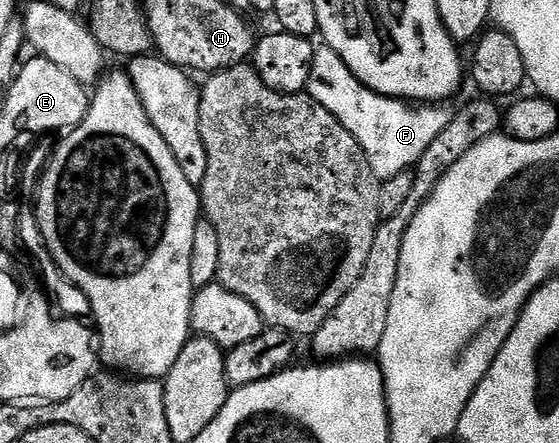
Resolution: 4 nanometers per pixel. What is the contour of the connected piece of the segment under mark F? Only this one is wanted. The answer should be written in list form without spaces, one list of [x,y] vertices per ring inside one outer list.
[[[324,45],[316,48],[307,93],[357,139],[359,146],[366,151],[374,173],[382,181],[412,170],[433,140],[452,122],[455,114],[443,103],[413,106],[400,98],[373,92],[360,83],[332,48]]]

